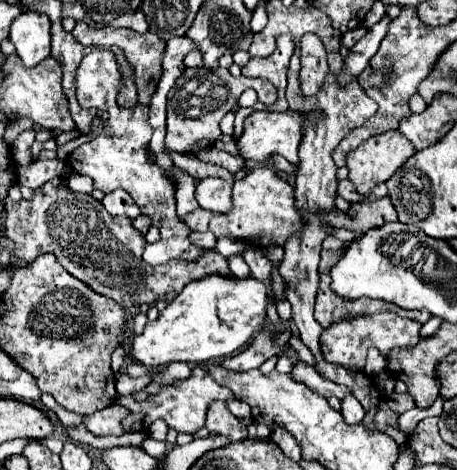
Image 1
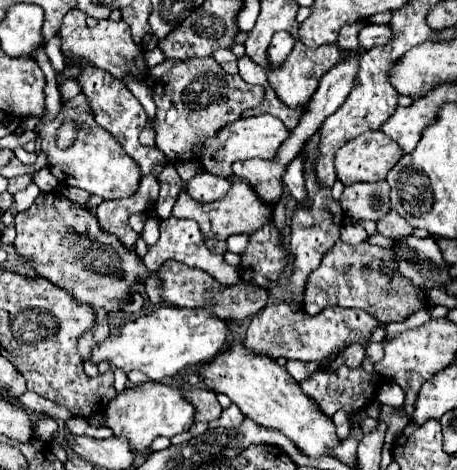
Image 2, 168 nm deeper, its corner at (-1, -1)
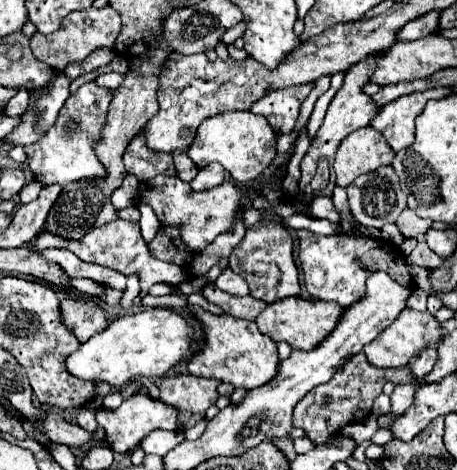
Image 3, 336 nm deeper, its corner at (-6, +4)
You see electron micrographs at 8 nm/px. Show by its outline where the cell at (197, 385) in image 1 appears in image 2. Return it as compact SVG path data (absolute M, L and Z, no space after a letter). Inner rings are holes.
M145 382L141 386L133 386L133 388L125 388L123 392L119 392L105 408L105 426L113 430L115 436L125 436L131 444L133 452L141 452L145 450L157 436L165 436L165 438L173 438L175 434L187 432L193 426L193 406L183 398L181 390L173 390L165 384L159 382Z

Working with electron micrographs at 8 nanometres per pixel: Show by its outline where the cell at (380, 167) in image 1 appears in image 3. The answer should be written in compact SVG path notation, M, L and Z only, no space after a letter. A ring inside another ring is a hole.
M372 127L356 129L340 143L336 151L336 183L340 187L348 187L358 175L392 165L394 157L396 153L388 147L380 131L374 131Z

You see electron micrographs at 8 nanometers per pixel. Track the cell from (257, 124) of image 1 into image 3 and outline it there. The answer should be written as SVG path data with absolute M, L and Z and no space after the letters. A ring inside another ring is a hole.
M250 111L220 113L214 115L212 119L206 119L198 127L196 139L188 149L188 157L200 169L216 161L234 177L234 181L248 183L252 179L258 179L276 157L276 141L278 141L278 133L264 115L254 115Z

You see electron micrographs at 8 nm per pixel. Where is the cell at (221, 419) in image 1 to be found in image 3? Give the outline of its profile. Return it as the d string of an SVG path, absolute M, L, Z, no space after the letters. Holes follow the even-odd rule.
M190 373L186 375L174 375L174 377L162 377L156 381L158 389L160 389L160 399L164 399L166 403L172 403L174 407L178 407L180 411L180 429L188 429L190 423L198 423L204 419L204 413L208 407L212 407L218 399L218 387L220 381L214 379L204 379L204 377L194 377Z

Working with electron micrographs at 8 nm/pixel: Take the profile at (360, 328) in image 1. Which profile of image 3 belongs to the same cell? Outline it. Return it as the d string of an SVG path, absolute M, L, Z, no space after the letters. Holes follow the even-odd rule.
M286 297L266 305L266 309L256 317L258 329L272 337L276 343L286 341L292 349L312 351L318 347L334 329L340 317L344 315L344 307L332 301L318 301L318 299L302 299L302 297Z

